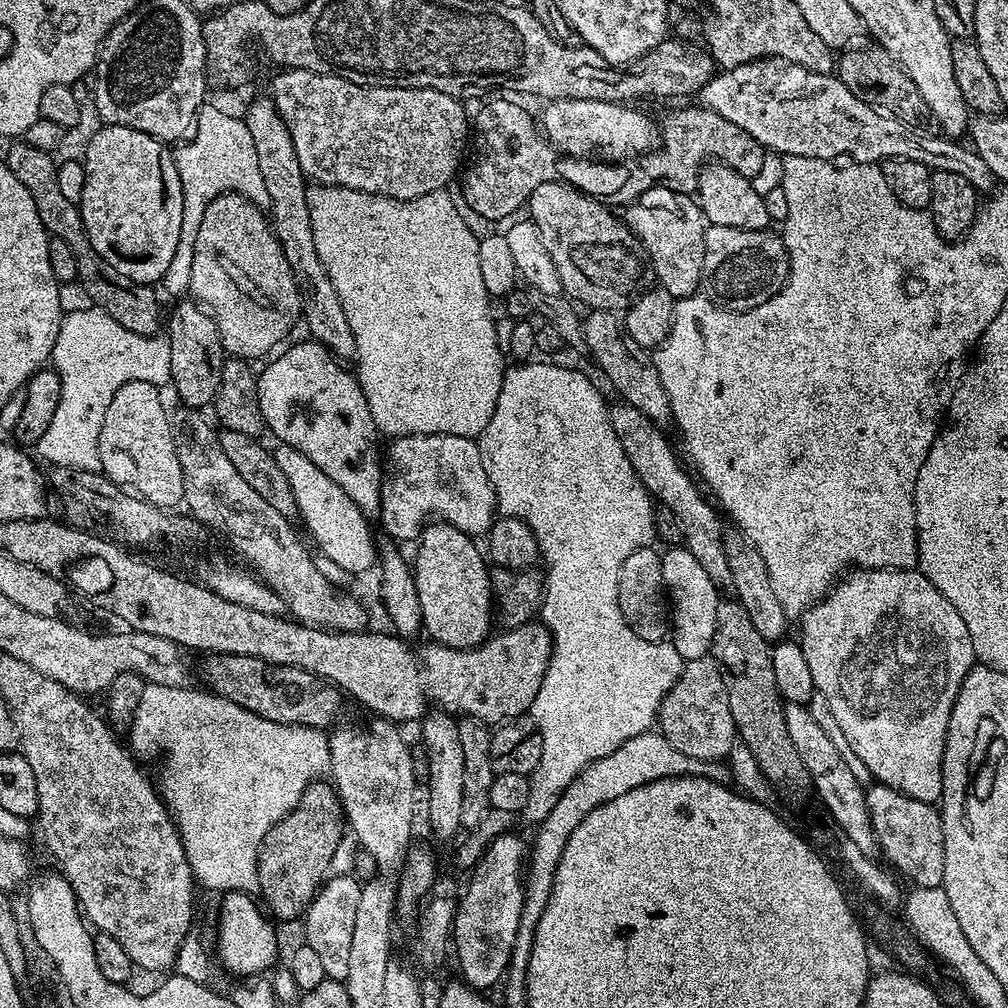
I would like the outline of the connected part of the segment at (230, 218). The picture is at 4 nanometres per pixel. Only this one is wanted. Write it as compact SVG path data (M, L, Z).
M227 192L214 198L206 206L202 226L198 226L198 242L194 242L194 266L190 272L187 291L191 299L207 306L216 317L216 325L224 340L224 350L229 357L256 362L275 344L283 345L288 331L301 319L300 287L286 262L280 239L270 227L270 220L262 213L261 205L247 200L238 192Z

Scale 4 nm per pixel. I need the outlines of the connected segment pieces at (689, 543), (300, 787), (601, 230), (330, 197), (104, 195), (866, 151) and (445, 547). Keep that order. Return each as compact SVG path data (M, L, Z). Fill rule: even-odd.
M619 403L611 405L608 417L634 474L644 483L644 488L653 501L660 503L661 500L663 507L674 514L674 518L680 523L683 543L692 551L694 558L698 558L706 566L712 566L719 556L721 559L722 544L720 548L720 524L716 521L715 510L708 505L709 497L704 497L696 489L697 481L692 481L684 473L671 442L664 437L665 429L646 418L646 414L642 414L642 410L632 404Z
M148 682L130 725L133 744L131 744L131 747L133 749L141 748L148 756L164 756L164 765L160 768L160 784L158 780L158 788L175 823L176 831L180 834L180 841L184 847L184 853L188 859L188 865L192 871L195 883L197 885L205 884L208 888L217 888L217 893L220 894L227 891L252 894L257 891L260 883L256 873L258 862L260 861L260 847L268 832L271 831L272 825L284 819L288 813L295 811L299 807L300 800L304 796L304 792L307 791L308 785L313 783L314 778L319 777L316 775L323 768L325 771L329 767L328 736L318 728L304 728L301 724L270 722L266 718L262 718L258 714L238 706L234 701L227 700L224 696L217 696L211 690L199 692L198 689L192 687L185 686L179 688L178 686L162 686L161 684Z
M557 178L550 182L542 182L542 186L538 186L538 190L532 192L526 208L527 211L532 211L530 220L536 224L548 245L548 253L551 254L561 279L563 295L581 305L589 304L587 307L592 310L610 312L623 309L646 288L646 283L644 284L646 256L642 251L642 245L631 227L625 224L619 215L615 216L603 204L603 199L581 192L575 183L563 184L562 180Z
M324 186L319 191L320 200L312 198L308 201L314 240L318 246L318 258L322 258L334 282L334 290L338 290L338 298L342 298L346 322L350 322L350 330L356 336L356 356L358 361L360 360L360 388L369 398L380 396L380 401L372 404L372 417L381 425L400 424L399 431L409 436L429 436L437 432L447 436L479 437L480 433L486 430L496 409L500 392L504 389L506 363L504 364L505 353L502 348L500 353L500 348L496 345L496 320L492 317L493 301L486 290L486 282L482 282L482 266L478 262L478 236L468 229L463 214L456 209L455 202L444 190L427 193L416 200L396 200L390 196L375 196L369 192L339 186Z
M104 124L89 138L82 155L86 186L82 188L79 206L86 234L94 250L98 250L114 270L139 284L155 285L163 281L182 234L182 182L178 178L175 155L164 148L167 148L165 141L142 134L142 130Z
M776 57L725 69L713 76L700 93L700 99L712 112L722 114L727 121L746 130L765 149L782 156L818 157L819 160L826 161L848 156L847 159L855 163L871 165L883 163L886 159L912 160L922 162L933 170L959 174L970 181L977 190L990 187L996 180L984 159L973 147L966 147L951 137L920 136L914 133L917 131L911 130L900 120L862 102L850 92L837 75L806 70L805 67L787 63Z
M443 522L429 523L419 537L419 544L414 575L423 631L428 631L435 643L445 644L447 648L481 647L484 641L489 639L488 627L492 624L492 616L494 620L494 580L488 577L490 564L485 553L476 549L477 541L473 537Z

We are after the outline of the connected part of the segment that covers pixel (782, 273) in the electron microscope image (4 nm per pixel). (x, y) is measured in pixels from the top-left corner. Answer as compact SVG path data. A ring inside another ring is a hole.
M714 224L709 227L704 237L706 284L712 287L711 295L723 301L729 309L757 308L775 298L779 292L783 292L784 285L788 283L788 273L792 270L788 246L783 235L775 236L772 230L755 232Z

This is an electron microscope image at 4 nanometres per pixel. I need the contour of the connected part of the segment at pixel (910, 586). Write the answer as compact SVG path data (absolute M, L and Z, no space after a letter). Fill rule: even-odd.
M857 567L855 570L849 571L848 574L849 576L844 581L841 579L823 599L813 603L803 613L805 616L804 621L800 624L798 643L806 658L806 666L810 668L813 689L819 695L820 692L824 695L824 704L828 707L833 722L840 727L840 732L844 735L849 750L868 767L870 775L876 776L872 778L902 794L906 794L910 798L929 802L939 801L941 790L940 762L944 757L944 729L946 727L946 700L944 704L944 695L948 692L948 679L952 676L952 663L955 662L956 655L960 651L964 651L966 654L972 652L972 642L968 639L968 632L964 628L964 619L954 610L954 606L950 606L948 599L919 570Z

